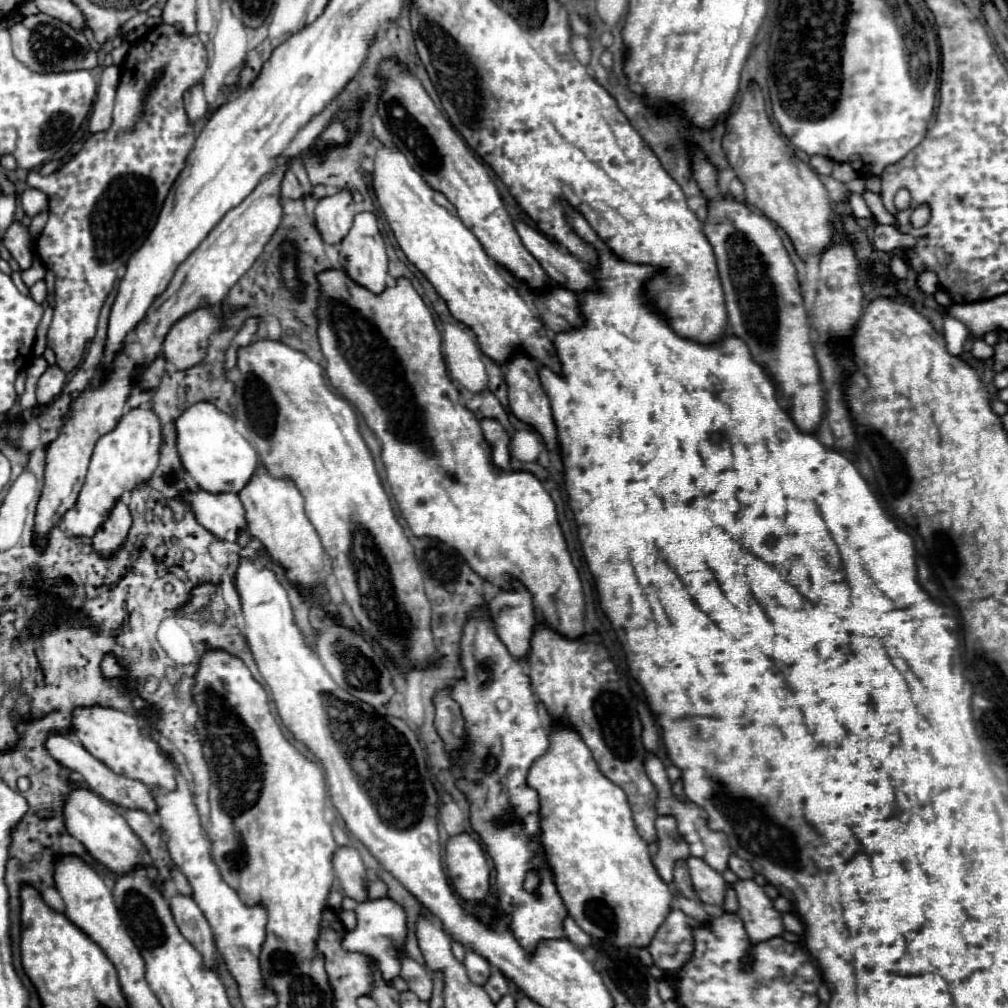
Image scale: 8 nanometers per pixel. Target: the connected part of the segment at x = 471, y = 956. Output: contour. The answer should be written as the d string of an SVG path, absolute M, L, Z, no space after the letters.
M467 951L465 955L465 961L463 965L467 967L467 973L469 973L469 979L477 985L485 985L489 975L491 975L491 965L485 957L481 957L479 953L473 953L473 951Z

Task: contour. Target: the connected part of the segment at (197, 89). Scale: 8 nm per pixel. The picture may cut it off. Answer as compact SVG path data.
M195 85L185 93L185 113L191 125L195 125L195 121L203 119L207 113L207 101L203 95L203 87Z

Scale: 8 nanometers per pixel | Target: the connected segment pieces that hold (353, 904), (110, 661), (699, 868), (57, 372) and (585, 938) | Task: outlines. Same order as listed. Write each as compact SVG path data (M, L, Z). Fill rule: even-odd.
M345 897L343 899L343 909L353 909L357 913L357 927L353 931L345 933L343 949L359 951L359 953L365 953L365 955L373 957L377 961L377 967L381 971L383 981L391 985L391 981L395 977L399 977L399 973L401 973L401 951L403 951L401 947L405 945L405 939L407 939L405 909L389 897L363 901L363 903Z
M105 655L103 663L101 663L101 669L103 669L103 675L109 677L109 679L113 679L113 677L115 677L115 679L127 677L127 669L123 669L123 667L115 661L113 655Z
M689 857L687 865L689 865L693 887L699 895L699 899L703 903L721 907L729 883L717 871L713 871L705 861L699 861L697 857Z
M49 365L37 381L37 401L43 405L53 401L61 393L65 379L67 379L67 373L61 371L59 365Z
M567 917L563 925L565 925L565 937L567 937L571 943L575 943L575 945L579 945L579 947L589 947L589 945L591 945L591 937L589 937L583 929L579 929L579 925L577 925L571 917Z

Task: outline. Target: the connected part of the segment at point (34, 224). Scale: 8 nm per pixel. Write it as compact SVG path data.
M47 211L39 213L37 217L33 217L33 221L31 221L31 225L29 225L29 235L31 235L33 241L35 241L37 235L43 231L43 225L45 225L45 223L47 223Z

